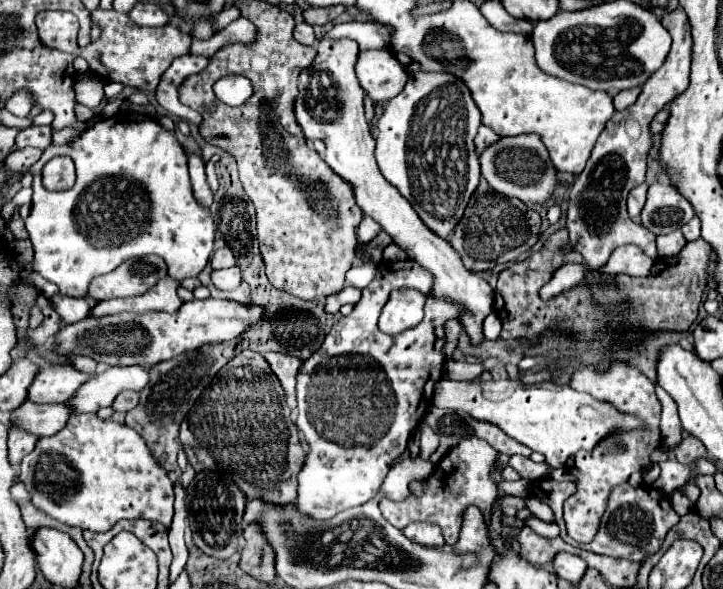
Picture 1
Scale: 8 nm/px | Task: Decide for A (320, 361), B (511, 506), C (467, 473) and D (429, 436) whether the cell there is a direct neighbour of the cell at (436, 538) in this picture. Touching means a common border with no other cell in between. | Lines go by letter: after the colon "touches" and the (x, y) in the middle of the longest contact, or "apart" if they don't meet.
A: apart
B: apart
C: touches (431, 523)
D: apart

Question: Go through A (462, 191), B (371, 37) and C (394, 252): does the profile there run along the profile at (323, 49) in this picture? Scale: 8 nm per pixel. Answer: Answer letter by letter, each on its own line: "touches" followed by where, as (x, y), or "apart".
A: touches (402, 195)
B: touches (341, 38)
C: touches (401, 248)

